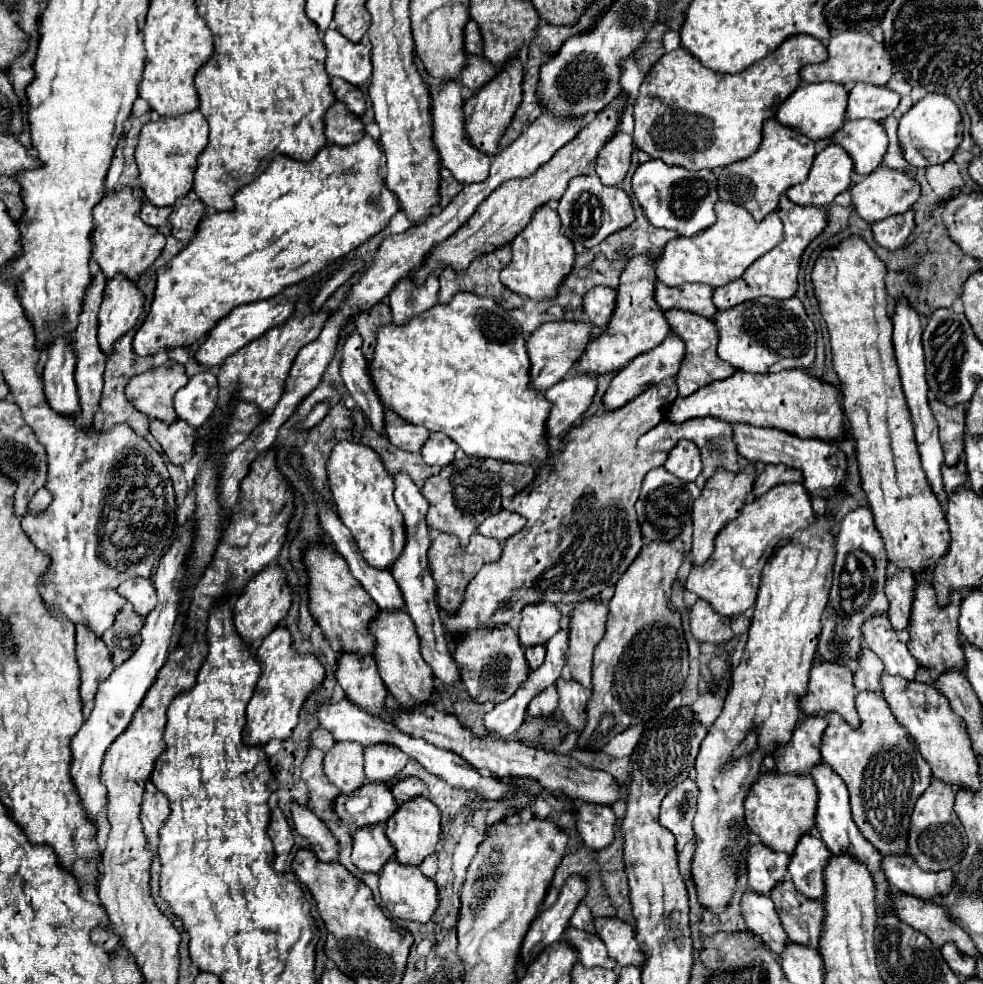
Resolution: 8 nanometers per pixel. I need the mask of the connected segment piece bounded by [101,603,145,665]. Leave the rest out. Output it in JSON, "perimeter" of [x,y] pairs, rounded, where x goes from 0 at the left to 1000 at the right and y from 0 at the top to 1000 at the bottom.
{"perimeter":[[[127,613],[121,619],[121,625],[117,627],[117,633],[113,639],[109,639],[105,643],[105,651],[113,662],[113,668],[117,670],[117,676],[123,676],[129,672],[129,668],[133,666],[133,662],[137,662],[137,658],[141,658],[141,641],[145,637],[145,627],[137,623],[137,619],[133,617],[133,613]]]}

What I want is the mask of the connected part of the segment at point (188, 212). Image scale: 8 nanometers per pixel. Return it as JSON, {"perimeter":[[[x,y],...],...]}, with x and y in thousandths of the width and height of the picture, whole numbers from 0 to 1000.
{"perimeter":[[[190,200],[182,202],[176,208],[176,216],[172,223],[174,229],[178,229],[176,241],[182,245],[192,245],[200,237],[202,225],[207,223],[207,216],[209,216],[209,206],[192,204]]]}

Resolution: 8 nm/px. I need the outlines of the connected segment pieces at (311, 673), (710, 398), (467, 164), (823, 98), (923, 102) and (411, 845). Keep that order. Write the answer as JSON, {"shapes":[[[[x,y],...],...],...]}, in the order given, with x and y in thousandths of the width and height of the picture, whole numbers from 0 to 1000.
{"shapes":[[[[284,635],[268,649],[261,660],[261,668],[270,680],[251,716],[251,737],[247,741],[247,753],[251,757],[270,757],[276,751],[292,751],[304,735],[304,723],[310,710],[322,702],[331,690],[327,672],[316,664],[300,662],[296,655],[298,647],[294,639]]],[[[805,375],[792,379],[760,379],[748,377],[748,381],[721,389],[713,393],[701,403],[689,403],[687,410],[679,416],[677,426],[685,430],[695,430],[705,424],[729,424],[742,430],[762,430],[768,434],[790,434],[801,440],[809,440],[813,444],[833,444],[837,448],[860,446],[860,430],[858,430],[858,401],[856,397],[839,389],[819,375]]],[[[453,82],[449,88],[436,88],[440,101],[440,143],[449,158],[451,170],[455,170],[467,186],[487,186],[495,182],[499,162],[475,145],[471,133],[471,101],[469,86],[465,82]]],[[[845,82],[827,84],[827,86],[817,84],[790,111],[790,123],[803,131],[813,131],[813,135],[821,137],[829,145],[837,143],[837,141],[845,141],[845,137],[849,137],[849,133],[854,133],[854,129],[858,129],[858,125],[862,123],[862,119],[860,119],[862,97],[864,97],[864,90],[856,88],[854,84],[845,84]]],[[[943,95],[917,119],[913,137],[915,137],[915,149],[917,149],[923,166],[927,166],[929,170],[935,170],[935,172],[941,172],[947,168],[957,168],[969,160],[972,151],[980,143],[978,115],[965,97]]],[[[422,810],[414,816],[410,816],[402,828],[394,834],[394,851],[398,859],[402,861],[402,871],[410,879],[428,879],[430,873],[445,865],[445,857],[449,853],[449,840],[447,840],[447,822],[443,816],[438,816],[432,810]]]]}

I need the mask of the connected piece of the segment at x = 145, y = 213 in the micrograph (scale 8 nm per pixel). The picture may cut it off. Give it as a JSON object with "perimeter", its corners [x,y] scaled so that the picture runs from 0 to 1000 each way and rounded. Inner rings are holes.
{"perimeter":[[[150,206],[150,208],[145,208],[143,223],[154,231],[166,231],[166,229],[170,229],[172,216],[174,216],[174,210],[158,210],[158,208]]]}

